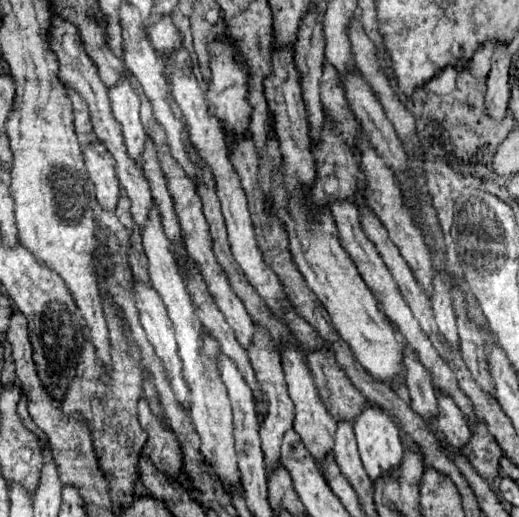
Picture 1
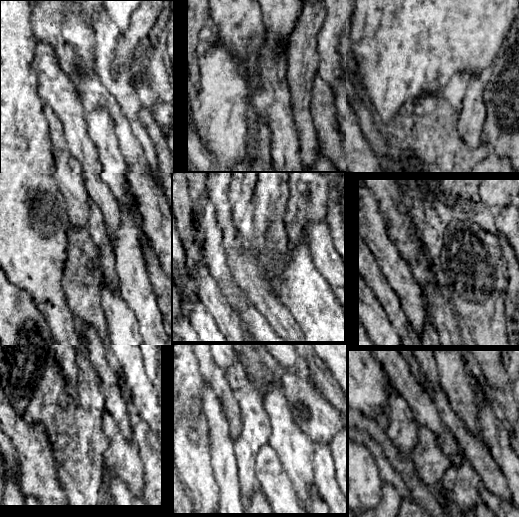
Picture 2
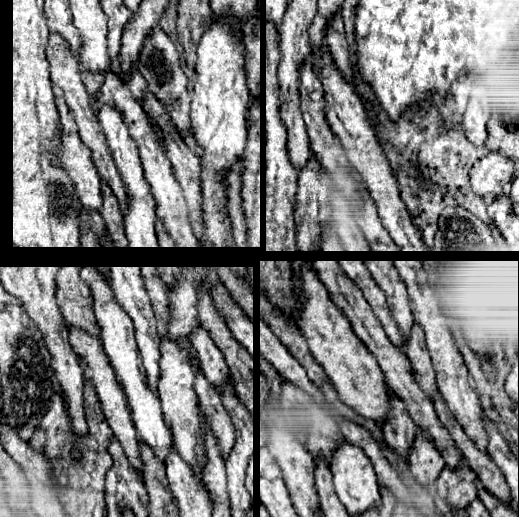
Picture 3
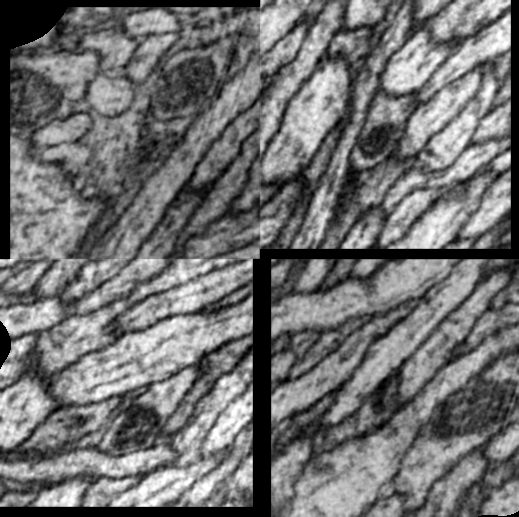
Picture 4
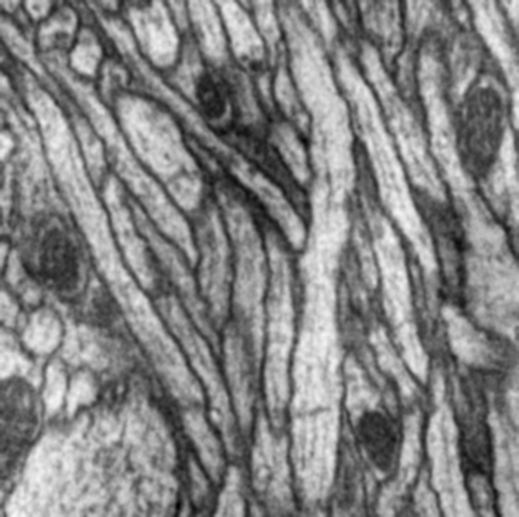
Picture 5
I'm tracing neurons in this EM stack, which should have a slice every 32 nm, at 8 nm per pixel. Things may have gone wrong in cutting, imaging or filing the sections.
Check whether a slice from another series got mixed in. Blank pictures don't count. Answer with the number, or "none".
none

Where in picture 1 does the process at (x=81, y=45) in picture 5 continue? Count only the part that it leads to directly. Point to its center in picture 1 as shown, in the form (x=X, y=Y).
(x=452, y=426)

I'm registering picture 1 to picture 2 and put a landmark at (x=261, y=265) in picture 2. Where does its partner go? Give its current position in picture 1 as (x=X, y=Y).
(x=287, y=249)

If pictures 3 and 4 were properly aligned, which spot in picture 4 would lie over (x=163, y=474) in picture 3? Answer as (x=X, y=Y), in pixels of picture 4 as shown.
(x=477, y=241)

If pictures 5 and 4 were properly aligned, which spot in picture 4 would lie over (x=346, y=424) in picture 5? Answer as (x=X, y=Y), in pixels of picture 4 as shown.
(x=136, y=394)

